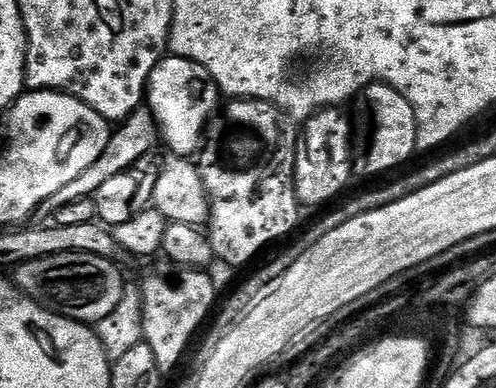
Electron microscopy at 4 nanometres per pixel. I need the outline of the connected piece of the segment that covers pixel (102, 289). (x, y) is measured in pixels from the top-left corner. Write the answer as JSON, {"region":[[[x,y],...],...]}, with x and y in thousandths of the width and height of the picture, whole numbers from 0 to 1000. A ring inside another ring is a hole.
{"region":[[[139,647],[44,680],[32,698],[32,737],[83,791],[157,832],[196,838],[234,796],[246,771],[246,709],[230,688],[236,686],[228,668],[167,647]]]}

